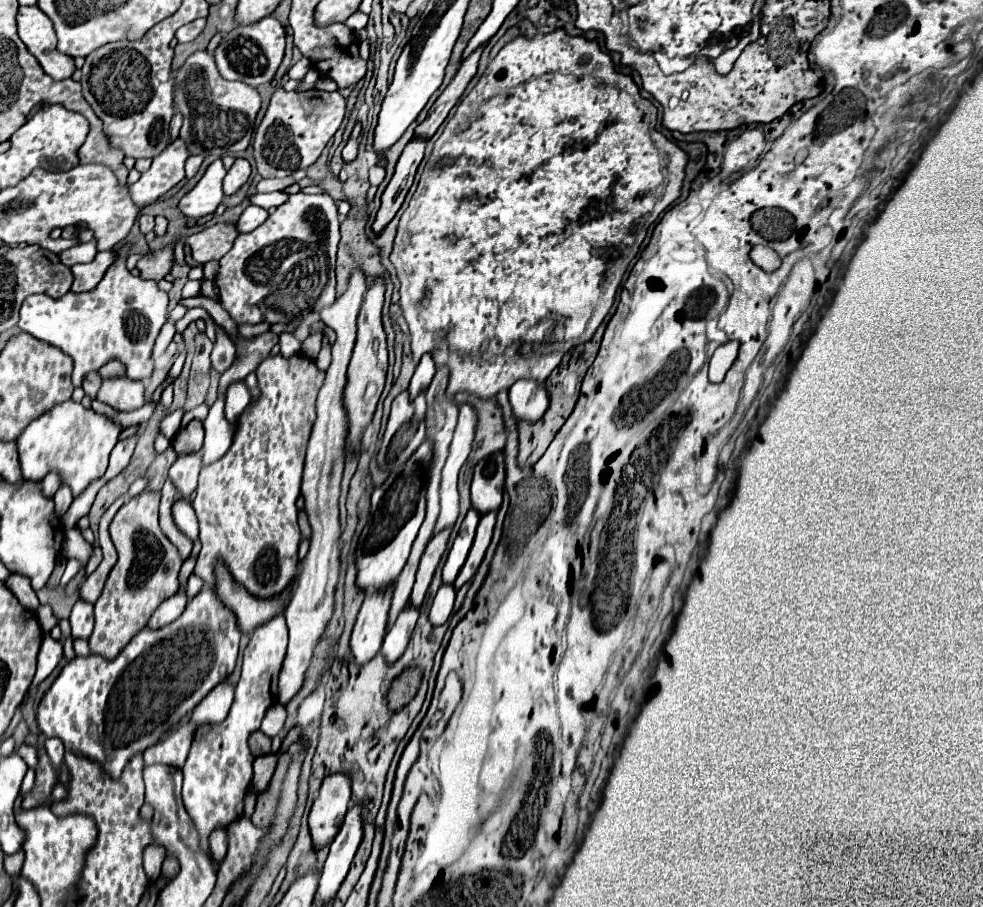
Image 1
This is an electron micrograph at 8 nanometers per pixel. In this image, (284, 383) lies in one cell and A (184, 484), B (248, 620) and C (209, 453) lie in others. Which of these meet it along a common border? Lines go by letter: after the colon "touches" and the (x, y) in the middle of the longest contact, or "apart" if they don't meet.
A: touches (198, 478)
B: touches (240, 583)
C: touches (227, 450)

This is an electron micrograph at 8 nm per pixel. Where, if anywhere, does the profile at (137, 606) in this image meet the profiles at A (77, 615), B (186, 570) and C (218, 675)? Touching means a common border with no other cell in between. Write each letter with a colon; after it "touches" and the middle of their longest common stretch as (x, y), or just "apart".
A: touches (94, 621)
B: touches (178, 576)
C: touches (122, 649)

